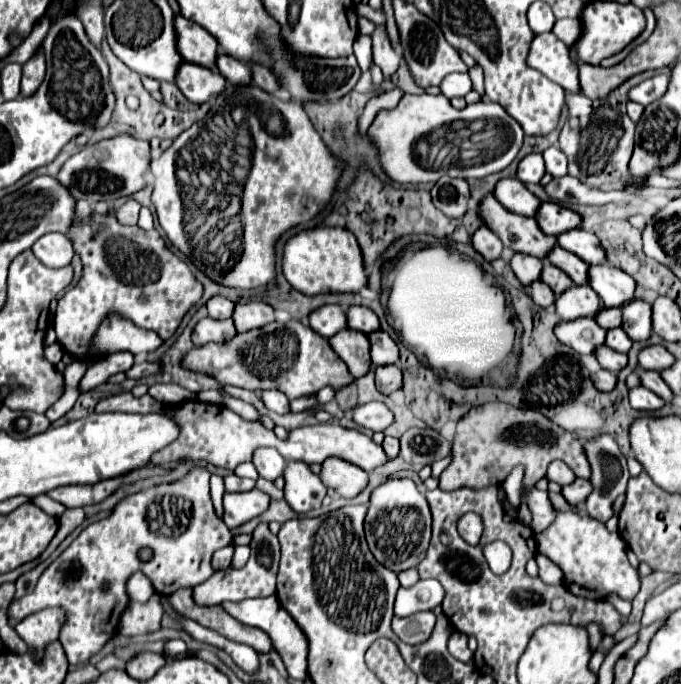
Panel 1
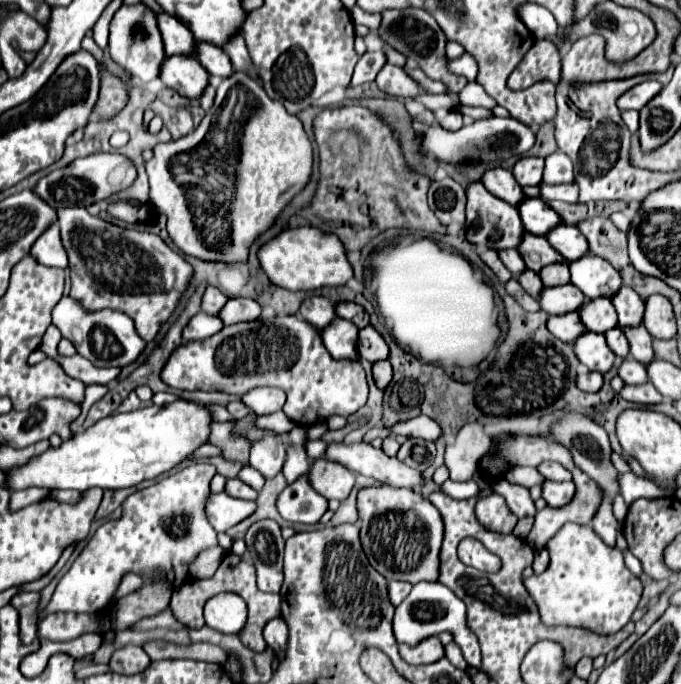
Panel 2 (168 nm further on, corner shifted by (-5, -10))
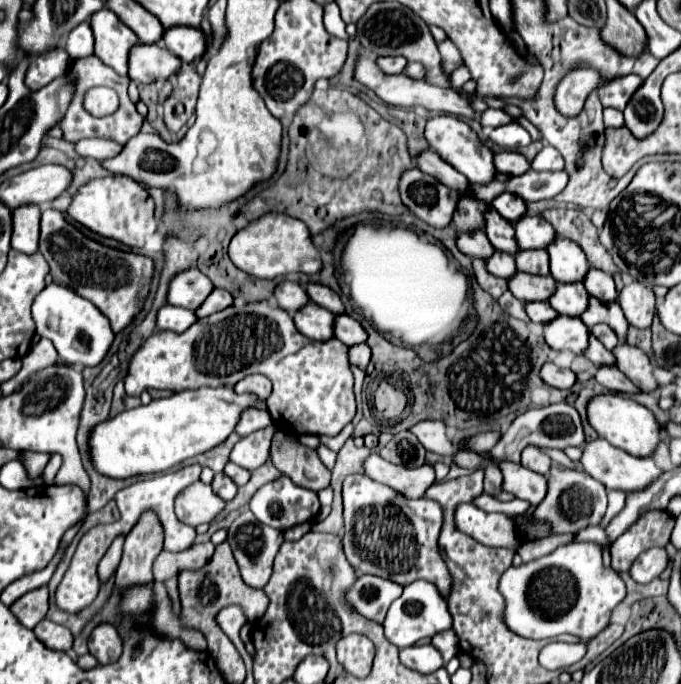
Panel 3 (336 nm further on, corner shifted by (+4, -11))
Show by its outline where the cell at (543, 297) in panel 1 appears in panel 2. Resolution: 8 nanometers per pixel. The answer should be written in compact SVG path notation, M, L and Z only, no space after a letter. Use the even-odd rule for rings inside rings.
M524 270L522 274L518 274L516 280L522 284L522 288L524 288L532 298L536 298L536 294L540 294L540 290L542 290L542 282L540 282L540 278L538 278L538 274L536 274L534 270Z

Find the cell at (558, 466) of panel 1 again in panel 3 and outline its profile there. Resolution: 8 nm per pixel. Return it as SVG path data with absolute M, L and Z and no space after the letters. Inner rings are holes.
M525 447L523 453L521 453L521 465L535 471L535 473L541 473L541 475L547 475L547 471L551 469L551 459L539 449L539 447Z

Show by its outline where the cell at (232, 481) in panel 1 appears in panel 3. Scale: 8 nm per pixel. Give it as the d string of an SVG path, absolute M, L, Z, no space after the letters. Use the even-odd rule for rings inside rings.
M217 473L211 487L223 501L231 501L237 495L237 485L225 473Z

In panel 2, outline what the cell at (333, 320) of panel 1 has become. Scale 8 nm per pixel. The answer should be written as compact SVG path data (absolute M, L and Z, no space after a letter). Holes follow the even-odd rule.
M324 296L306 298L300 304L300 314L302 314L302 318L306 322L312 322L312 326L316 326L318 330L322 330L336 316L334 304L328 298L324 298Z

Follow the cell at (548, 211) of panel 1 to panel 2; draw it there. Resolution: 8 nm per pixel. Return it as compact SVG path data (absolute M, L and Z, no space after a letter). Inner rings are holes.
M530 196L524 198L518 204L518 210L520 210L520 220L524 230L532 234L544 236L548 230L552 230L552 226L560 224L560 216L540 198L530 198Z

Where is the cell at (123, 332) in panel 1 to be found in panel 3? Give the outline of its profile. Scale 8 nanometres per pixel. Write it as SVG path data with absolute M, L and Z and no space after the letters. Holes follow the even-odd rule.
M49 283L33 301L33 317L37 323L37 335L53 341L59 357L69 365L95 367L109 353L115 333L109 319L87 299L75 295L71 289L57 283Z

